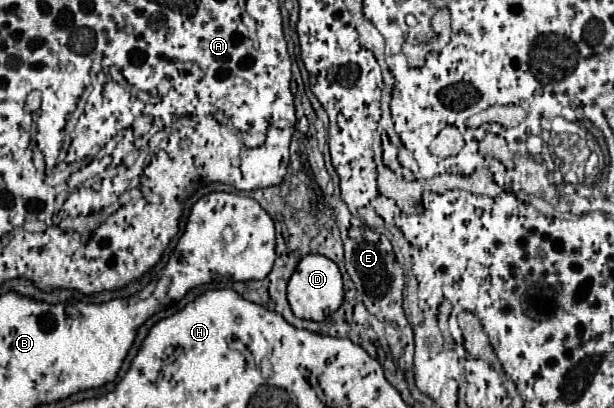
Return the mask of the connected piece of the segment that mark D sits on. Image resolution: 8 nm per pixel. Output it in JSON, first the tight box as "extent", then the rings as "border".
{"extent":[287,254,343,322],"border":[[[309,254],[305,256],[297,270],[293,272],[289,286],[287,286],[287,300],[293,308],[293,314],[297,318],[313,320],[313,322],[323,322],[329,318],[341,304],[343,304],[343,282],[341,282],[341,272],[335,262],[331,262],[325,256],[319,254]]]}

